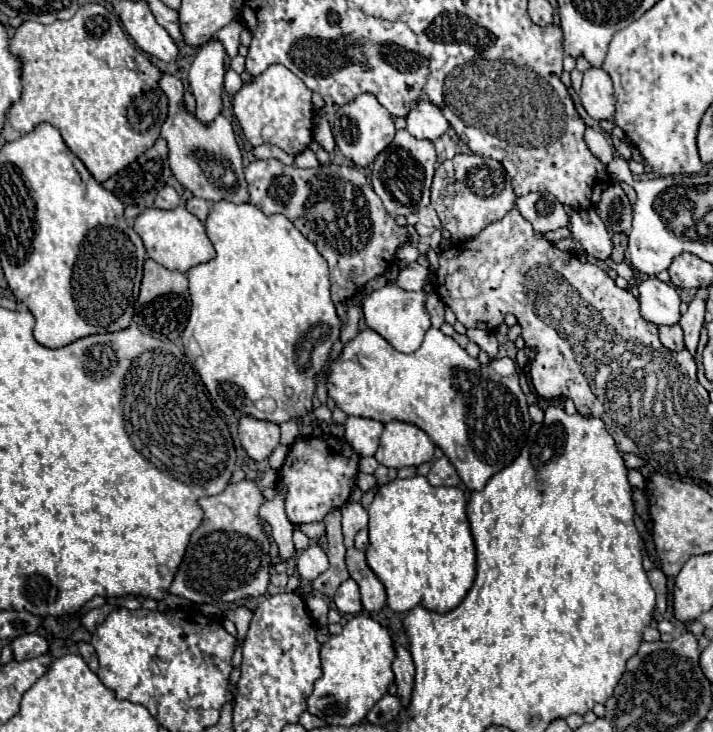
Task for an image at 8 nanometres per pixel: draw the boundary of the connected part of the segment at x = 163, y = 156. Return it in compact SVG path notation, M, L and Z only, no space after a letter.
M158 138L152 148L148 148L144 154L140 154L124 170L110 176L102 186L106 190L110 190L124 206L132 204L132 206L136 206L140 210L146 210L148 206L154 206L154 198L156 198L158 190L162 190L166 186L170 176L172 176L172 172L170 172L170 166L168 166L168 148L166 148L164 138Z

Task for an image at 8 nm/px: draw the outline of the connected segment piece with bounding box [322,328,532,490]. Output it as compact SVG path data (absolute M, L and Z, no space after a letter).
M370 328L360 330L350 342L344 344L340 356L322 370L322 376L326 378L328 396L348 416L372 418L382 424L402 420L422 428L432 442L442 448L448 458L452 458L462 482L470 490L482 490L484 482L488 482L492 474L512 464L516 454L522 450L532 424L514 360L496 358L484 366L476 358L468 356L456 340L442 334L438 328L430 328L422 346L412 354L398 352Z

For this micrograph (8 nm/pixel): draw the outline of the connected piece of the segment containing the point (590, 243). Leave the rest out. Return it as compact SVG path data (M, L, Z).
M594 208L588 210L578 210L570 214L570 224L568 224L572 238L582 244L582 248L598 258L598 260L608 260L612 254L612 240L610 234L604 226L604 222L598 218Z

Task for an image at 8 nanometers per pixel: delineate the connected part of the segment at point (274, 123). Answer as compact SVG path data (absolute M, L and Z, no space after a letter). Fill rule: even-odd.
M272 64L264 74L254 76L252 82L244 82L244 86L236 92L234 114L244 130L244 136L252 146L274 144L286 154L304 152L314 140L314 106L312 92L308 86L286 66Z

